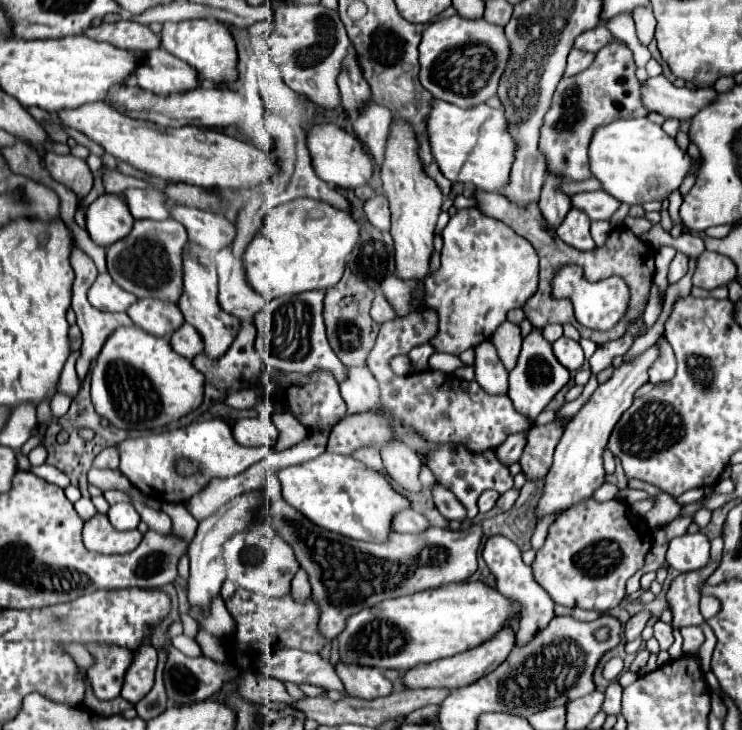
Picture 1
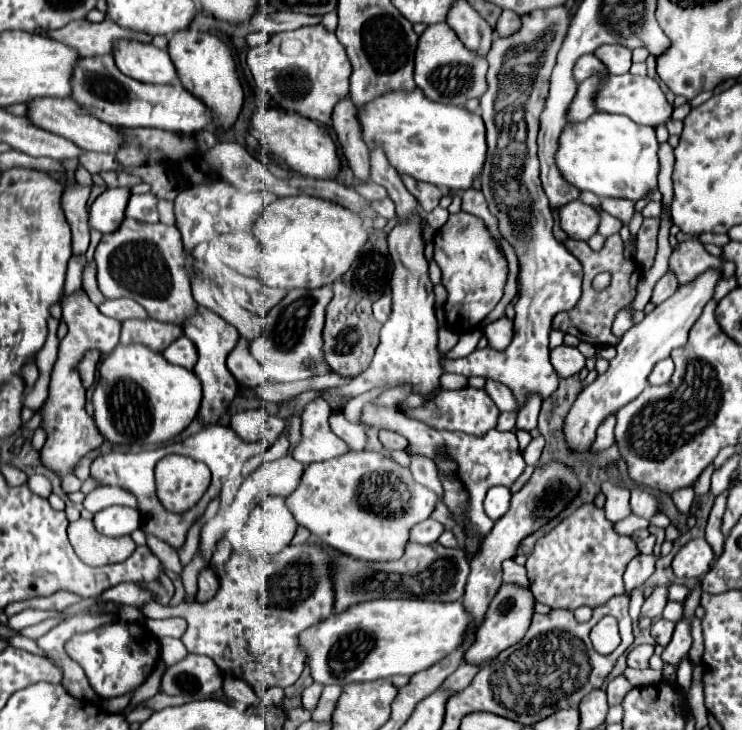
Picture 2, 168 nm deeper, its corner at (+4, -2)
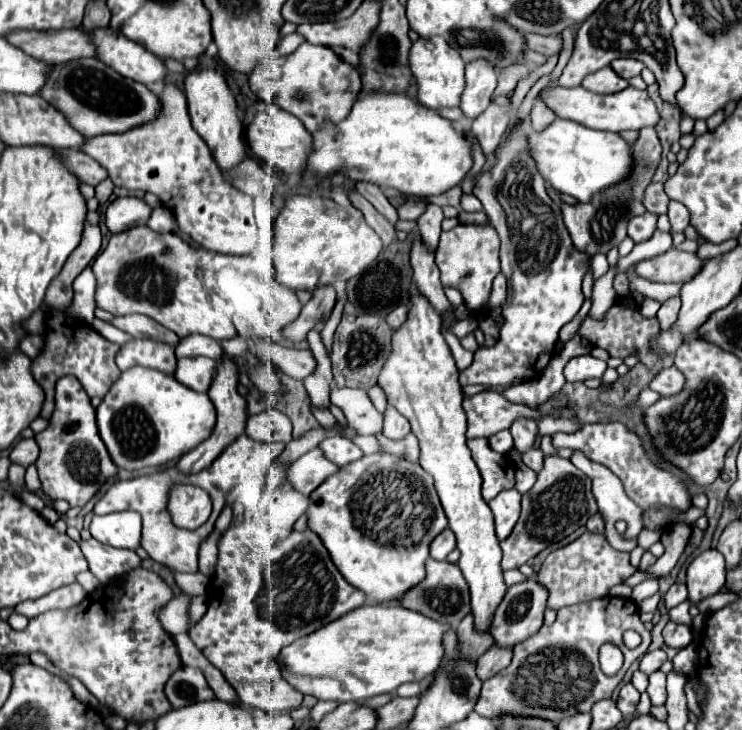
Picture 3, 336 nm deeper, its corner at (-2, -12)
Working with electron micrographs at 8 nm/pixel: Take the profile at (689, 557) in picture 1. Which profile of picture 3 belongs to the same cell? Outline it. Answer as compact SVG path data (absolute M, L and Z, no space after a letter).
M714 548L702 552L694 558L686 572L686 586L688 586L688 600L698 604L700 600L714 596L726 584L726 566L722 554Z

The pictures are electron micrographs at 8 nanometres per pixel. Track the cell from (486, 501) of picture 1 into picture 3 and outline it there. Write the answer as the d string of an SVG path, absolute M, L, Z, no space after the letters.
M516 488L500 492L498 496L494 496L494 500L488 502L488 506L494 514L498 540L506 540L520 516L520 492Z

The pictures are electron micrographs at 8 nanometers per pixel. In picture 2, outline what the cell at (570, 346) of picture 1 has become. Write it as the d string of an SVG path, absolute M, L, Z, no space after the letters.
M562 344L550 352L550 362L560 378L568 378L572 374L578 374L584 368L586 358L578 352L578 348Z

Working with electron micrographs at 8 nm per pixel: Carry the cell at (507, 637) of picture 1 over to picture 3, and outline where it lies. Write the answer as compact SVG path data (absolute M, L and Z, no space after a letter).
M528 578L520 584L510 586L494 616L494 626L490 632L494 642L500 646L516 646L518 642L530 638L534 632L538 632L542 626L542 620L544 620L546 600L548 600L546 588L542 588L542 584L538 584L534 578Z

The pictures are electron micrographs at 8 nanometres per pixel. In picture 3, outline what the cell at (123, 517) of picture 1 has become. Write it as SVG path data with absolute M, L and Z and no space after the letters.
M114 512L104 516L94 516L90 524L90 532L96 540L114 546L136 550L140 546L140 530L142 520L138 512Z

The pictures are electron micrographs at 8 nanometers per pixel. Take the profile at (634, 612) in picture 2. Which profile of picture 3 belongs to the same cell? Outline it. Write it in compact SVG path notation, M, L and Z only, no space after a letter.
M648 578L648 580L644 580L644 582L640 582L640 584L636 584L632 588L632 598L636 600L636 604L640 604L644 598L648 598L648 596L652 596L656 592L658 592L658 580Z

